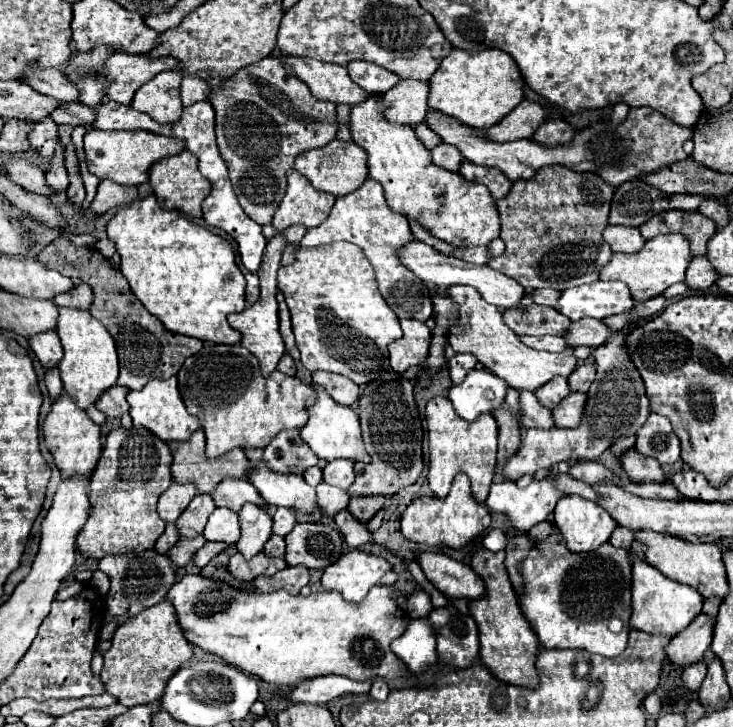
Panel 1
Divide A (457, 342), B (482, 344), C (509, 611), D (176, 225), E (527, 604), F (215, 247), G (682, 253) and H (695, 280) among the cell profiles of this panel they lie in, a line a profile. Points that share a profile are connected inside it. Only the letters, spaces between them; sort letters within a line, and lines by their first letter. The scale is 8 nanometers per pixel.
A B
C
D F
E
G
H

